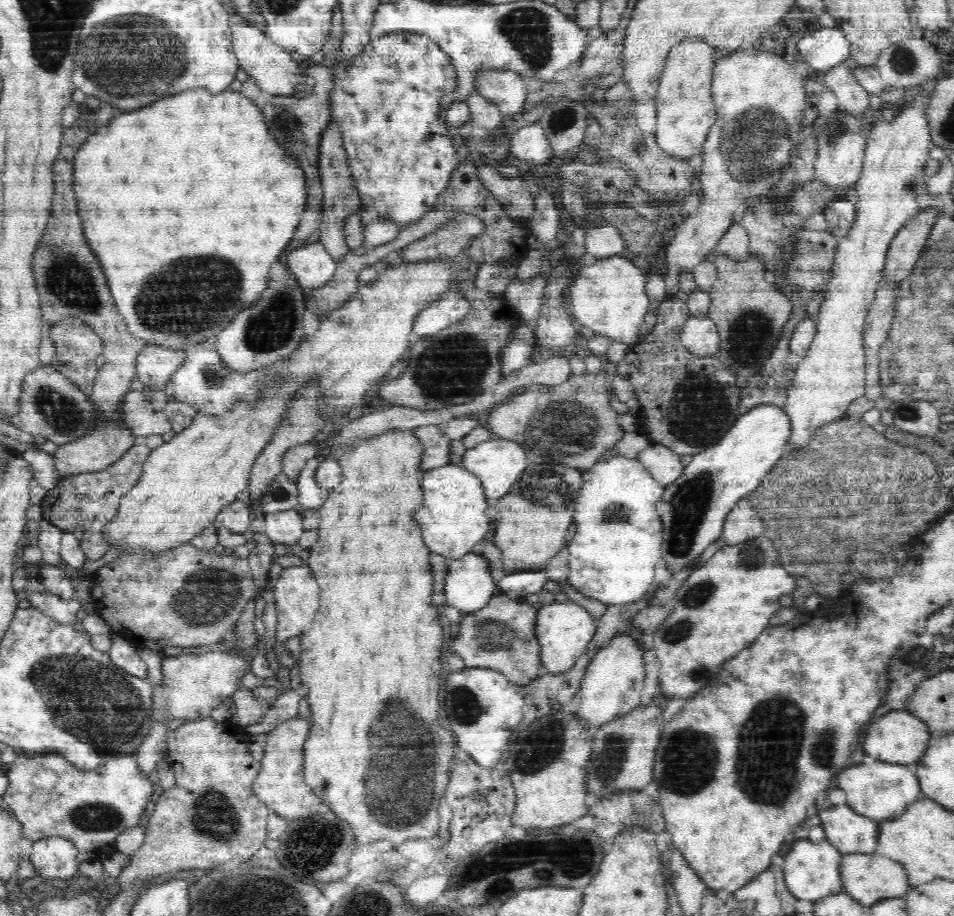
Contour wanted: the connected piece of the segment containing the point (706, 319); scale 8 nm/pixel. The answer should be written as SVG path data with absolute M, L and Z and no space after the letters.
M709 315L689 317L681 330L683 345L698 357L710 357L719 350L720 337L717 326Z

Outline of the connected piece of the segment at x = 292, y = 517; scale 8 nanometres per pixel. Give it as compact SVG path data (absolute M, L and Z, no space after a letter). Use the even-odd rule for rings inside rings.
M295 509L267 513L265 516L265 533L270 538L272 546L282 547L298 543L302 536L302 514Z

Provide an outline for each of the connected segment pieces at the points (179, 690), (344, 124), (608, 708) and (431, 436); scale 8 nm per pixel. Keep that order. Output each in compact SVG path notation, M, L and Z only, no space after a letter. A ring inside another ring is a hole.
M219 648L205 650L200 654L181 654L169 655L162 660L161 671L164 678L160 688L156 688L155 703L157 710L152 716L152 726L155 722L162 722L162 720L176 720L176 718L184 718L184 720L195 721L204 717L210 717L210 713L223 699L232 697L234 692L242 688L242 678L249 671L250 661L254 653L250 656L246 653L236 651L221 651Z
M400 31L399 33L384 35L378 40L370 39L369 43L364 47L359 56L355 58L350 67L344 66L344 59L338 59L337 65L333 68L332 76L334 77L334 86L332 86L329 96L330 121L335 122L342 129L340 130L340 133L342 133L342 145L344 145L348 167L350 167L350 173L352 173L352 179L354 179L354 188L358 190L360 205L364 207L362 210L372 208L376 211L379 218L385 218L400 226L416 222L432 209L433 204L436 203L438 196L450 180L450 175L453 174L454 168L465 159L462 146L457 143L457 139L455 139L453 134L454 130L438 115L438 112L441 110L441 96L455 89L453 86L456 83L456 72L452 66L452 61L448 58L448 54L444 53L440 46L428 36L420 33Z
M619 634L589 662L571 706L582 723L590 725L594 732L602 723L609 722L616 715L627 713L640 703L646 676L642 656L646 650L641 646L639 637L640 635Z
M428 425L415 428L416 437L426 447L422 456L421 468L424 470L435 469L450 464L450 441L444 428L438 425Z

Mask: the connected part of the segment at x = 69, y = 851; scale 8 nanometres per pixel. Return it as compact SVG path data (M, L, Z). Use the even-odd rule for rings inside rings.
M52 835L34 842L29 859L42 878L68 880L77 872L77 854L74 842Z

